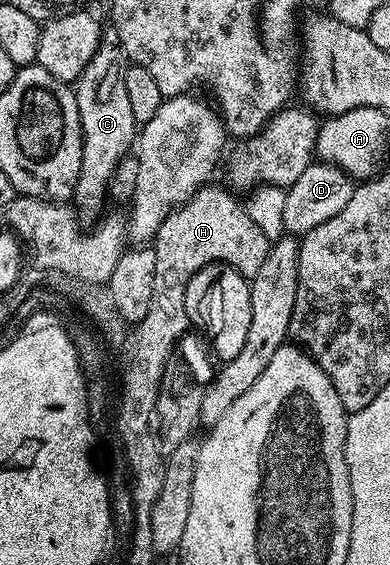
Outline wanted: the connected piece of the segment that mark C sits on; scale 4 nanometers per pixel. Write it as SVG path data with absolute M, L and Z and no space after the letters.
M107 32L104 33L97 52L93 52L93 60L73 83L83 133L81 172L77 176L73 205L78 217L87 224L94 223L104 213L103 205L108 205L109 202L107 189L113 176L113 168L117 168L121 159L132 153L137 142L137 123L125 89L128 65L127 55L123 52L119 38L113 32Z

